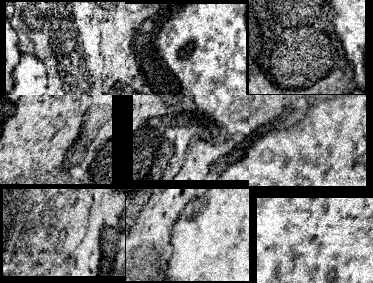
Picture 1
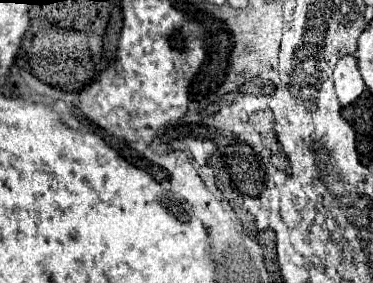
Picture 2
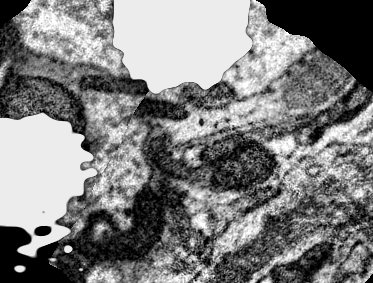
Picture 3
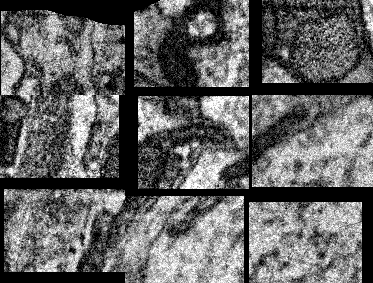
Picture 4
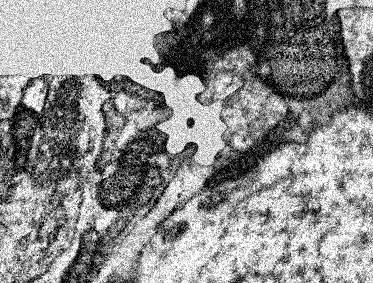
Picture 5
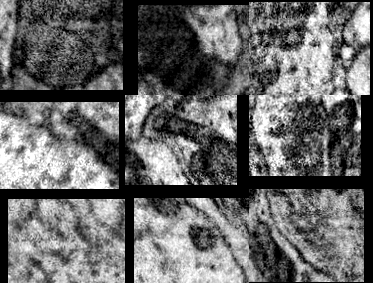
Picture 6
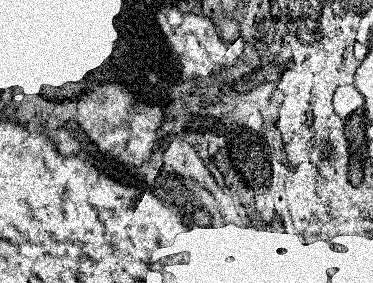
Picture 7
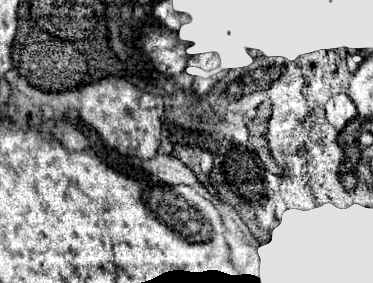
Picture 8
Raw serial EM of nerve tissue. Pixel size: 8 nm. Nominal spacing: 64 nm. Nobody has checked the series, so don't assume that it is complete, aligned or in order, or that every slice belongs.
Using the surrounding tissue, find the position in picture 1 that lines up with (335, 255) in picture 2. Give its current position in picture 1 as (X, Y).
(36, 246)

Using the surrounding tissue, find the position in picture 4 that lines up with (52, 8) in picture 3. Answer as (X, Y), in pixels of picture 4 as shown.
(372, 142)

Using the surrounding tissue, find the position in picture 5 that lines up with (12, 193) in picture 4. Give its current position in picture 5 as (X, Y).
(12, 196)

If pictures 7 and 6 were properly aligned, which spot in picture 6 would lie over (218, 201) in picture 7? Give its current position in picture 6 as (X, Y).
(221, 223)

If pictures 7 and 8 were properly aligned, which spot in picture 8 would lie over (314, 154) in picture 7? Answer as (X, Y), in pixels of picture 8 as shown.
(308, 159)

